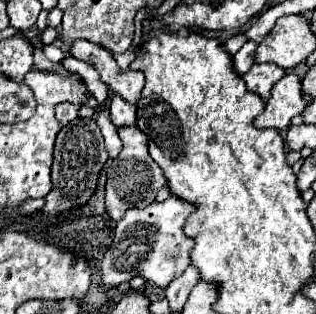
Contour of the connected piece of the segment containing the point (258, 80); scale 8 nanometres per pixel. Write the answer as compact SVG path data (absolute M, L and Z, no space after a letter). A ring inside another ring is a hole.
M254 63L250 67L250 71L246 75L242 75L242 79L246 81L246 87L252 93L258 93L262 99L270 97L270 89L276 81L280 81L286 75L286 69L278 67L278 65L258 65Z

